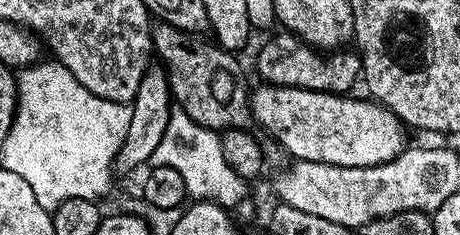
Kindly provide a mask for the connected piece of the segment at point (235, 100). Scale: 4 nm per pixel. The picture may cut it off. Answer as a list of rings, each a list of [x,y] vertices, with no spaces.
[[[160,21],[152,24],[151,38],[156,58],[157,55],[161,58],[160,66],[169,78],[174,104],[184,109],[191,121],[218,133],[250,126],[251,95],[247,87],[245,91],[238,56],[234,52],[224,51],[208,38]]]

